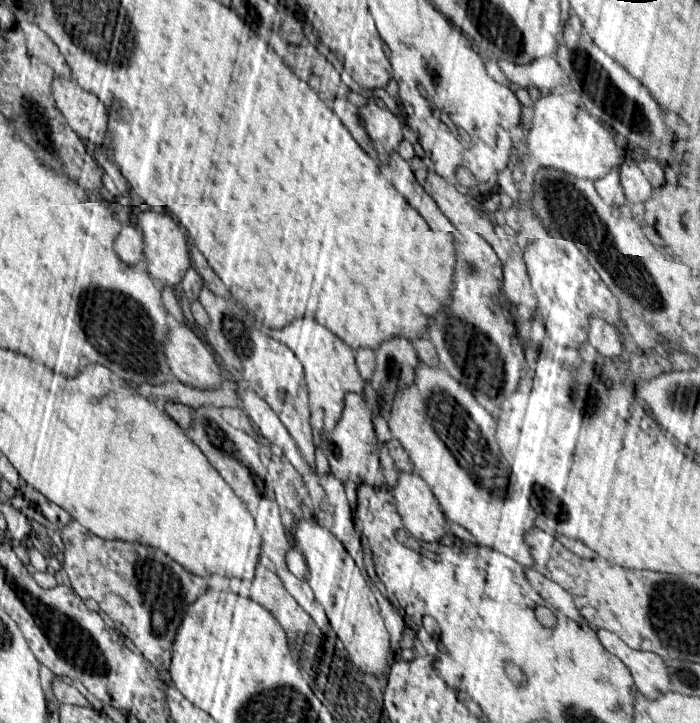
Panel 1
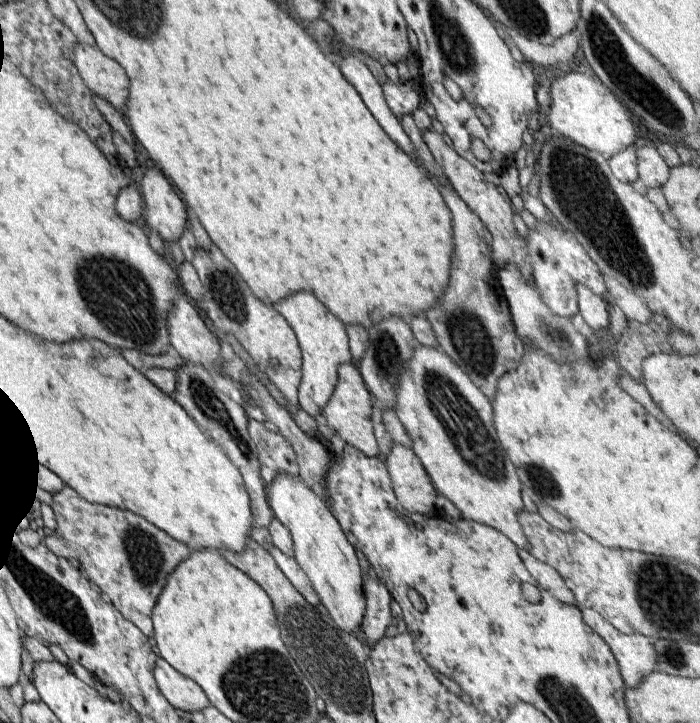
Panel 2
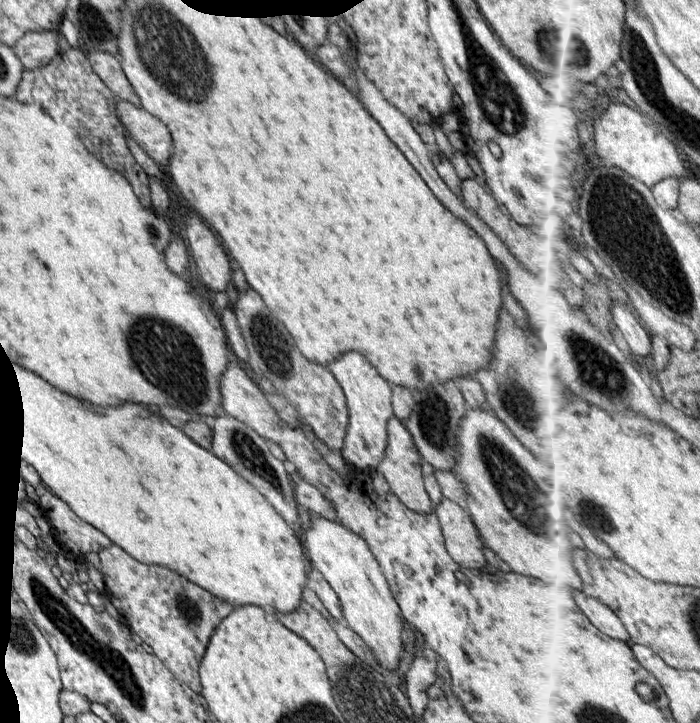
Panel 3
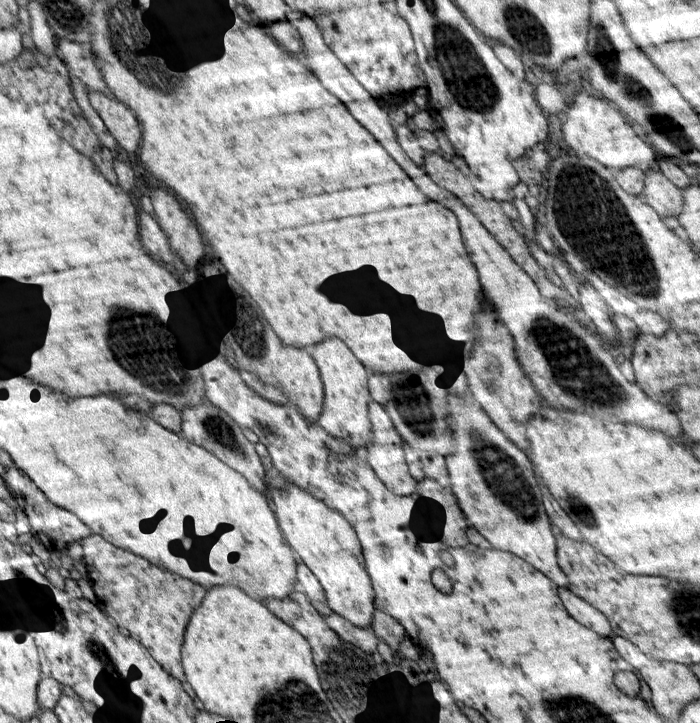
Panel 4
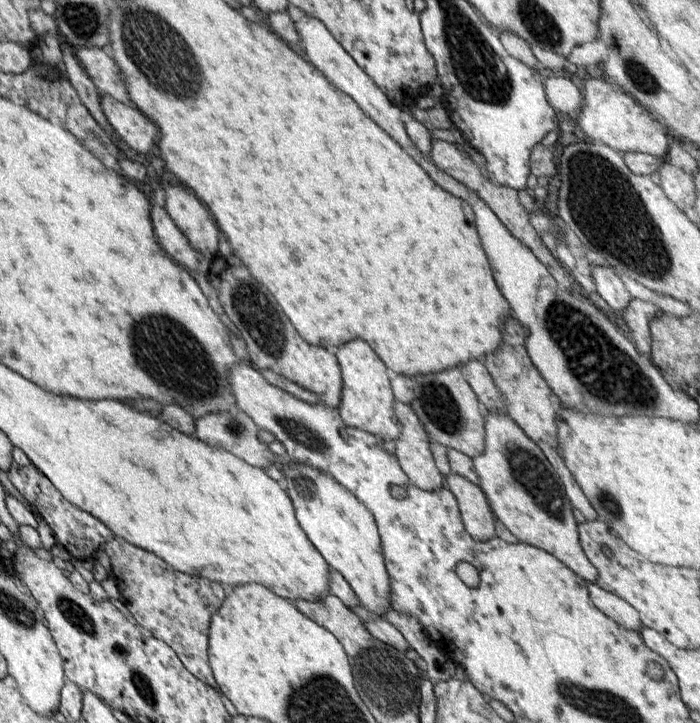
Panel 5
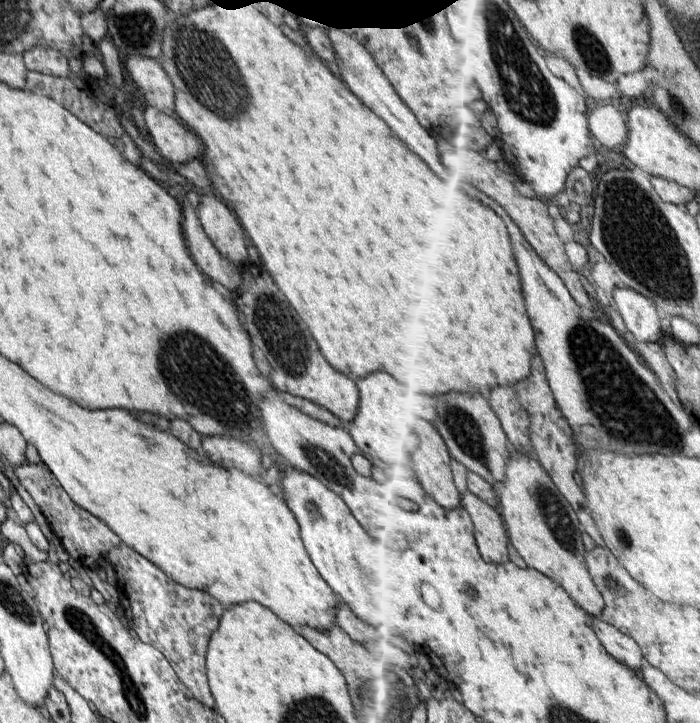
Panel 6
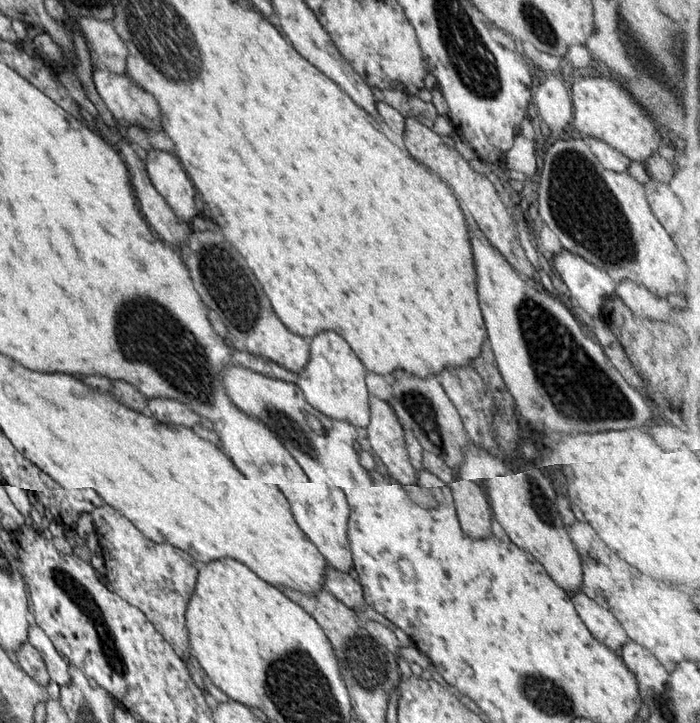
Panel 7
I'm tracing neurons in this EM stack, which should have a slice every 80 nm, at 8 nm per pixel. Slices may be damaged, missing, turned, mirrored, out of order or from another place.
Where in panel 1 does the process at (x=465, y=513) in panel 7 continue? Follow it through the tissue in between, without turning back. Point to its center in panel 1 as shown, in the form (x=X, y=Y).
(x=417, y=506)

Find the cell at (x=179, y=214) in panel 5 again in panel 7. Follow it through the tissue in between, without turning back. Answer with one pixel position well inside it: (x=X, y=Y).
(x=170, y=178)

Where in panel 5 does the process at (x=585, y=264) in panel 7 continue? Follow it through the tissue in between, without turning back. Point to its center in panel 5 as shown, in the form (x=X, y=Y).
(x=609, y=285)

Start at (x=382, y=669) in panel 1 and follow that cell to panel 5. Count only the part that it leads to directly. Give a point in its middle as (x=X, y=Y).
(x=345, y=532)

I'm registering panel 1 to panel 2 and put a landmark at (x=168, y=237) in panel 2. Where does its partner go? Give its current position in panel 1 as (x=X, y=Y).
(x=178, y=275)

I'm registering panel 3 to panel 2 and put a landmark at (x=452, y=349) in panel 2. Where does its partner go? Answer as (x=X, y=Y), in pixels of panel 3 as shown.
(x=492, y=399)

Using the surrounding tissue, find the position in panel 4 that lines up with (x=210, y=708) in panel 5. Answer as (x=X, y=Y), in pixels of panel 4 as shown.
(x=186, y=710)

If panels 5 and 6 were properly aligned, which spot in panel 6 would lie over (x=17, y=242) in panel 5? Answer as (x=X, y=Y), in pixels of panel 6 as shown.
(x=43, y=240)

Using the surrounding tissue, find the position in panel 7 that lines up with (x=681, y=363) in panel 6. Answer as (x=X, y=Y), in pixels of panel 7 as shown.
(x=625, y=332)

